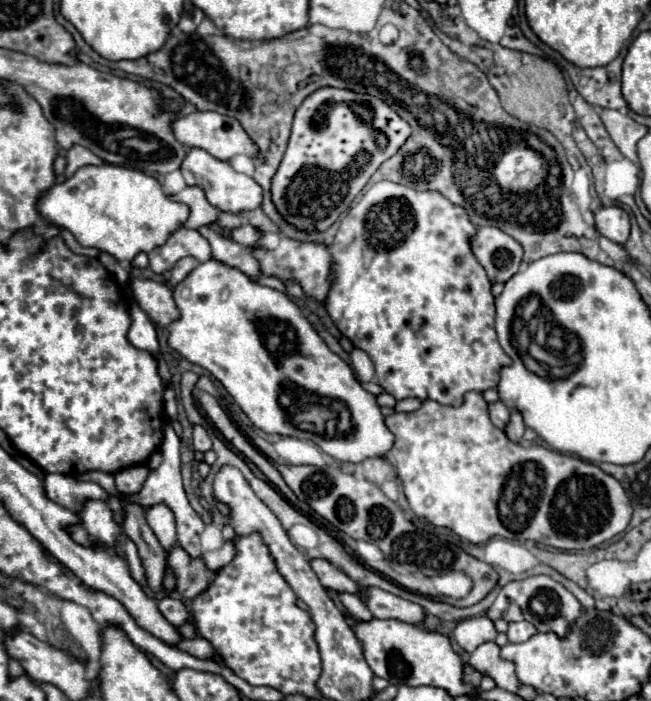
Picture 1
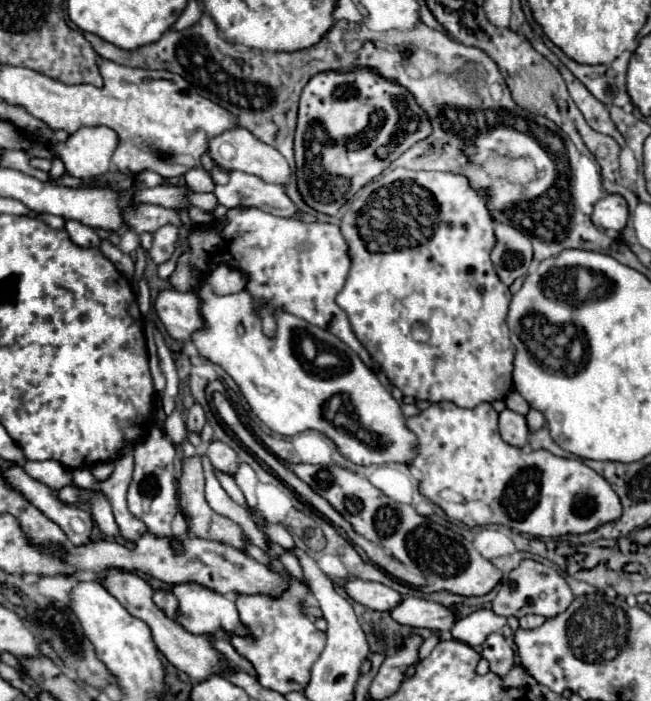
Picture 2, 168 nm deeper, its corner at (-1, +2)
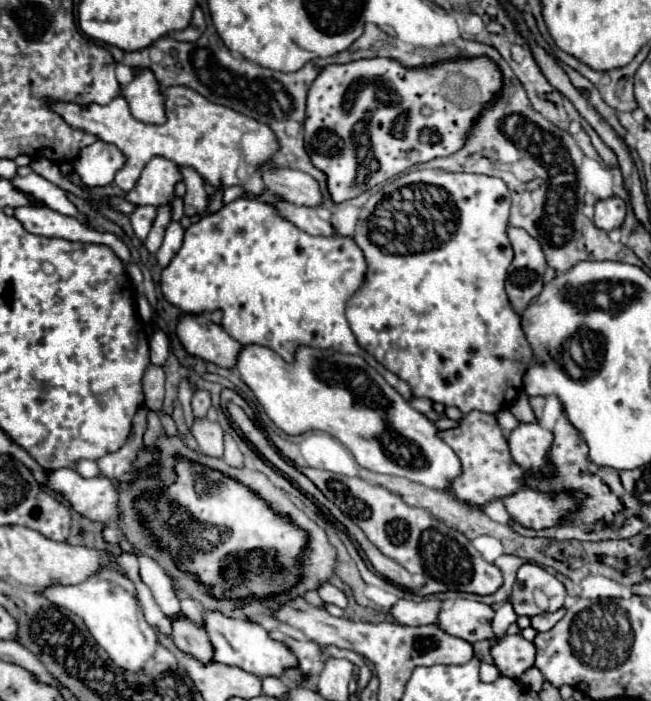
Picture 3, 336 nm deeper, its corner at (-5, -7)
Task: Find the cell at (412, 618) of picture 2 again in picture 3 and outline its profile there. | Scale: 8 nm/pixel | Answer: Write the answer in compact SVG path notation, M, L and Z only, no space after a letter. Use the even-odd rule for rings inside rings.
M455 599L453 603L441 607L437 625L453 637L475 643L483 639L493 639L491 619L493 609L489 605L467 599Z

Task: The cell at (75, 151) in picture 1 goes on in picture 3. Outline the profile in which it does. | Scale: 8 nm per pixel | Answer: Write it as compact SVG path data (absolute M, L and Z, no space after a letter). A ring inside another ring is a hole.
M97 139L93 145L81 149L81 155L75 159L75 173L87 187L103 187L113 183L115 173L125 163L127 157L121 149Z

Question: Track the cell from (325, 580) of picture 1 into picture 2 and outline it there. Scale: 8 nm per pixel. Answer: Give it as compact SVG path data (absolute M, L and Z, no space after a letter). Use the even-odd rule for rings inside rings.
M347 580L345 590L355 602L371 610L383 610L383 612L391 612L405 598L385 584L367 582L367 580Z

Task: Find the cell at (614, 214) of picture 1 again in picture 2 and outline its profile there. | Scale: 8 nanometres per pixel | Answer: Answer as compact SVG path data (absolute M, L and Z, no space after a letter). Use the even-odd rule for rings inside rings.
M607 194L595 204L591 220L595 226L605 230L623 230L627 224L627 202L619 194Z

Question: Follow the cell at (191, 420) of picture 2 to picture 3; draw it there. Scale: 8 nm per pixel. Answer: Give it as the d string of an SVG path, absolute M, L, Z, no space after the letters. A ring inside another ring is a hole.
M197 389L197 391L193 393L193 401L191 401L191 405L193 405L193 415L195 415L197 419L205 417L207 411L209 411L209 407L211 407L209 391L201 391L201 389Z

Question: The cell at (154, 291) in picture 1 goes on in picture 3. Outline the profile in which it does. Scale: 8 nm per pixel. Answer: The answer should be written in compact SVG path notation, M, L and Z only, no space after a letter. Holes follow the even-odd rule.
M183 313L177 323L177 337L187 353L227 369L235 365L241 351L241 345L221 325L209 321L207 313Z

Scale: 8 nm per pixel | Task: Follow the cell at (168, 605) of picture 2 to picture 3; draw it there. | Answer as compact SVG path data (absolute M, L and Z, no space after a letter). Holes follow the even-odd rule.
M183 613L177 615L177 617L173 617L171 619L171 625L173 625L173 633L171 633L173 635L173 641L175 641L175 645L181 651L197 657L203 663L211 663L213 661L213 647L209 643L207 633L201 627L197 627Z

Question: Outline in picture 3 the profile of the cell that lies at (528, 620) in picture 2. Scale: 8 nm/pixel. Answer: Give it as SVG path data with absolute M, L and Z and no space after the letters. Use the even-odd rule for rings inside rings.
M565 607L559 609L559 611L555 611L555 613L541 613L541 615L535 615L535 617L531 617L531 627L533 627L535 631L539 631L539 633L549 631L563 615L565 615Z

